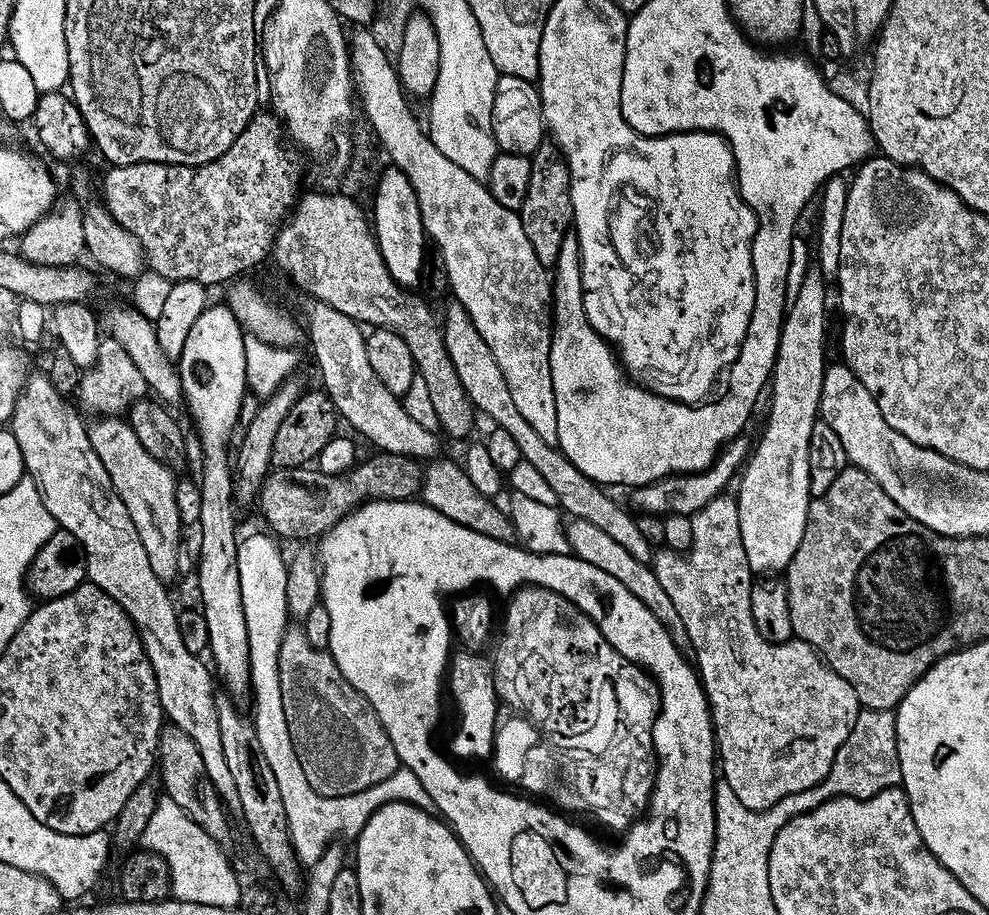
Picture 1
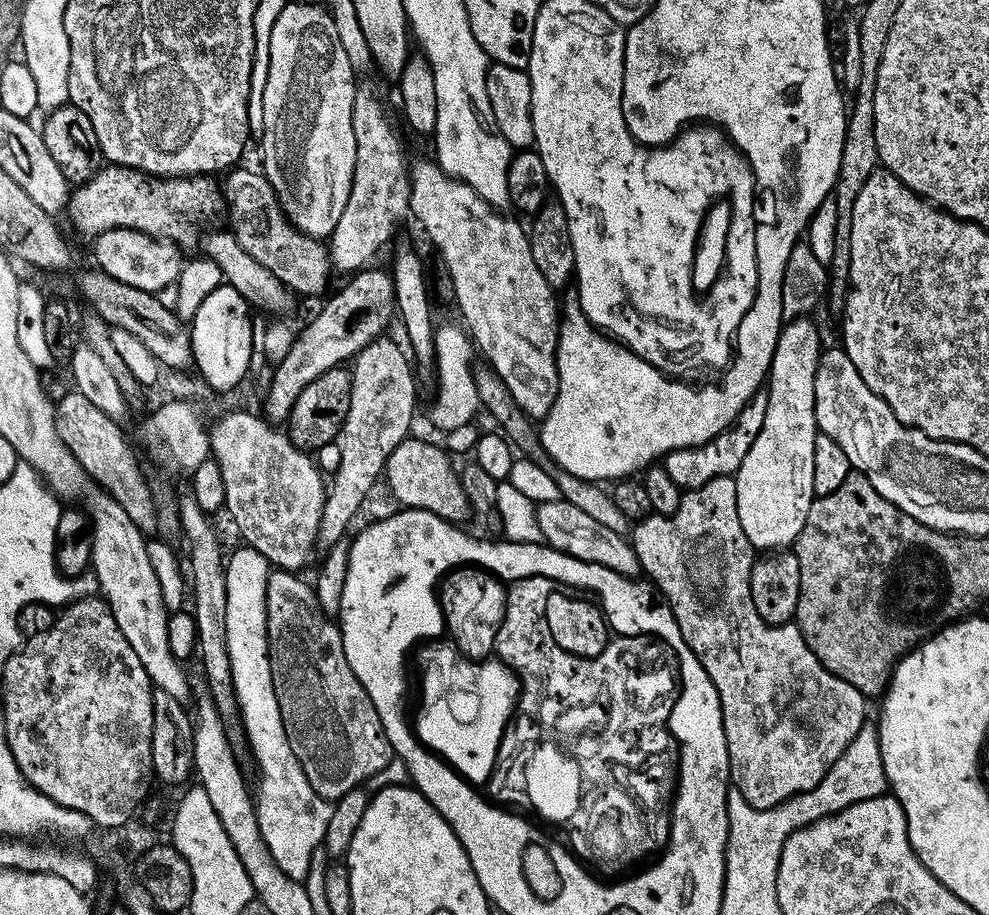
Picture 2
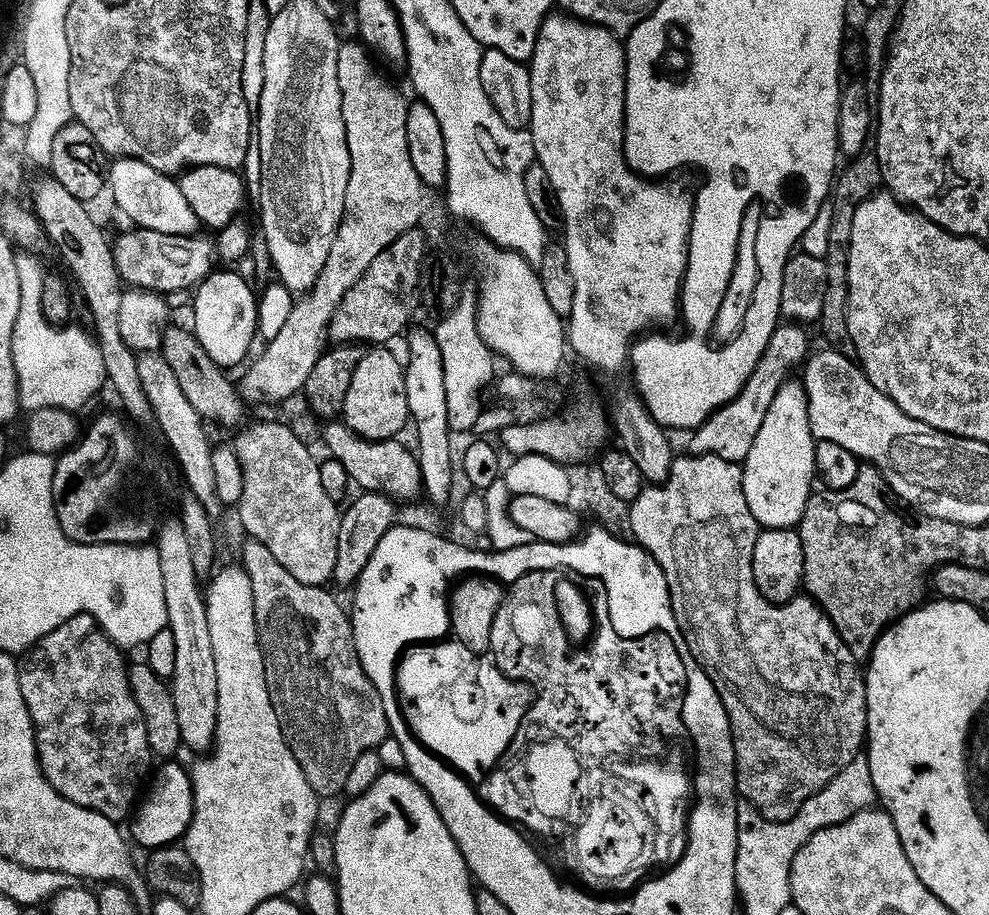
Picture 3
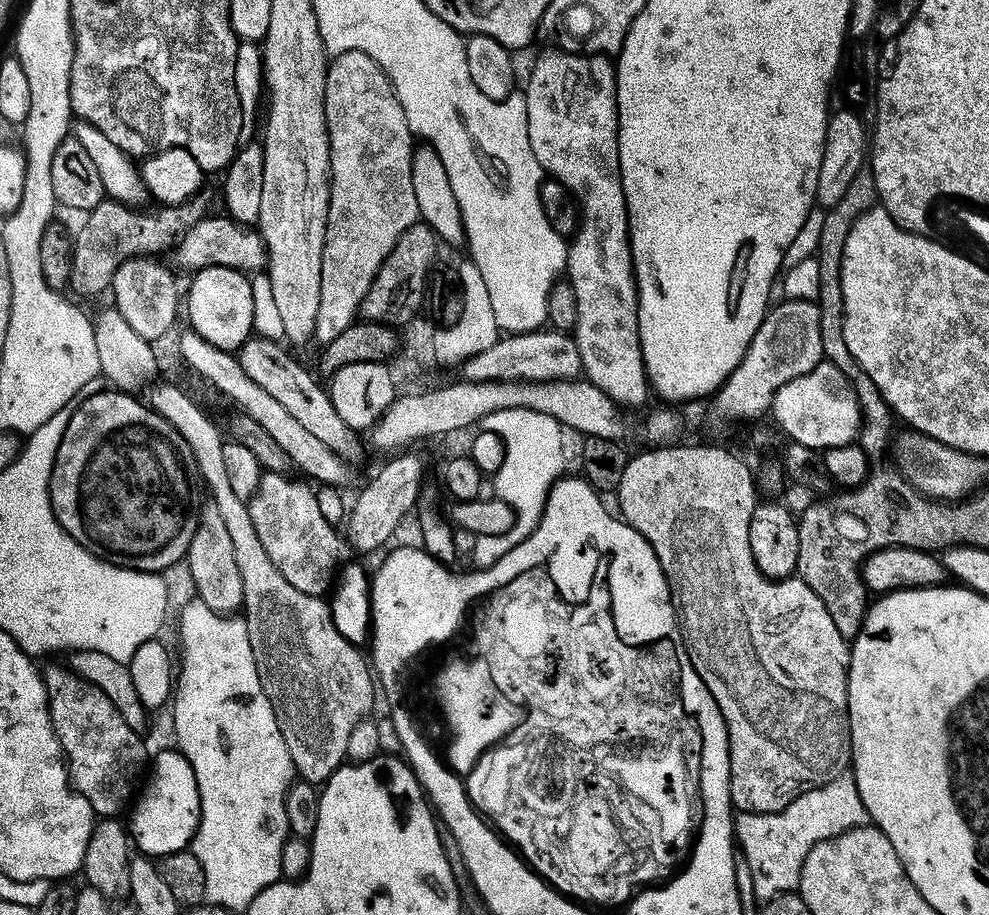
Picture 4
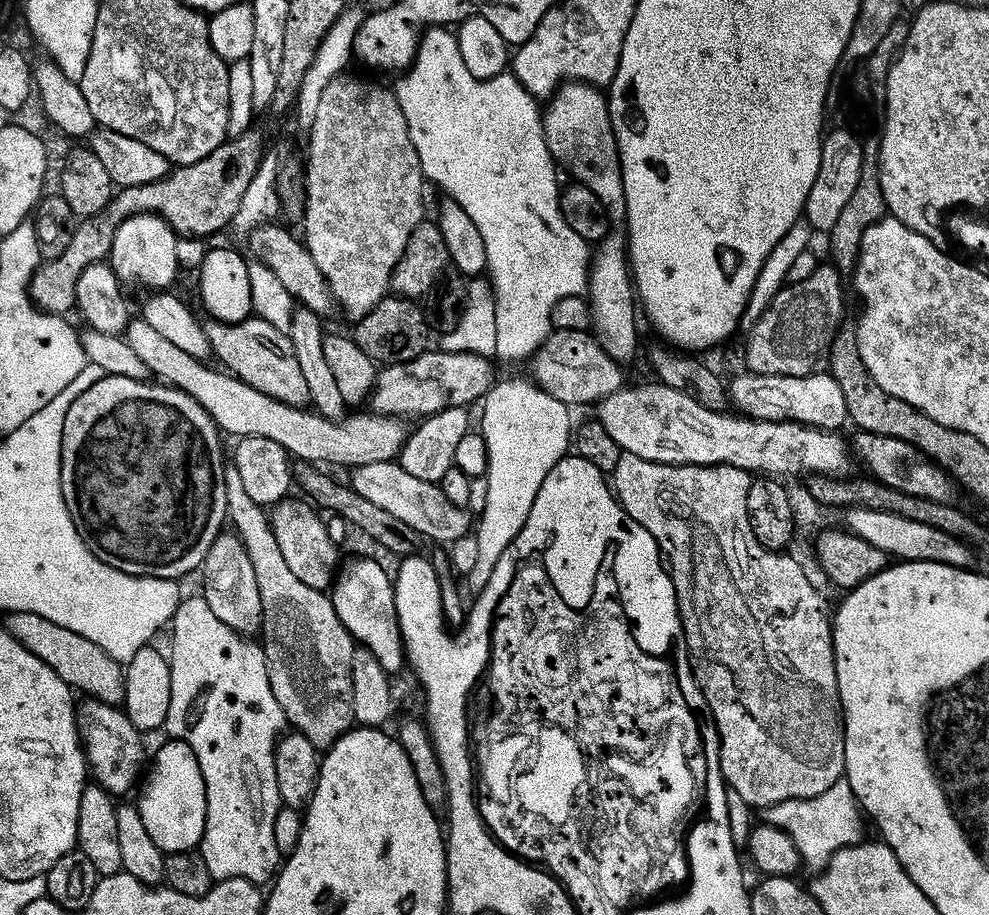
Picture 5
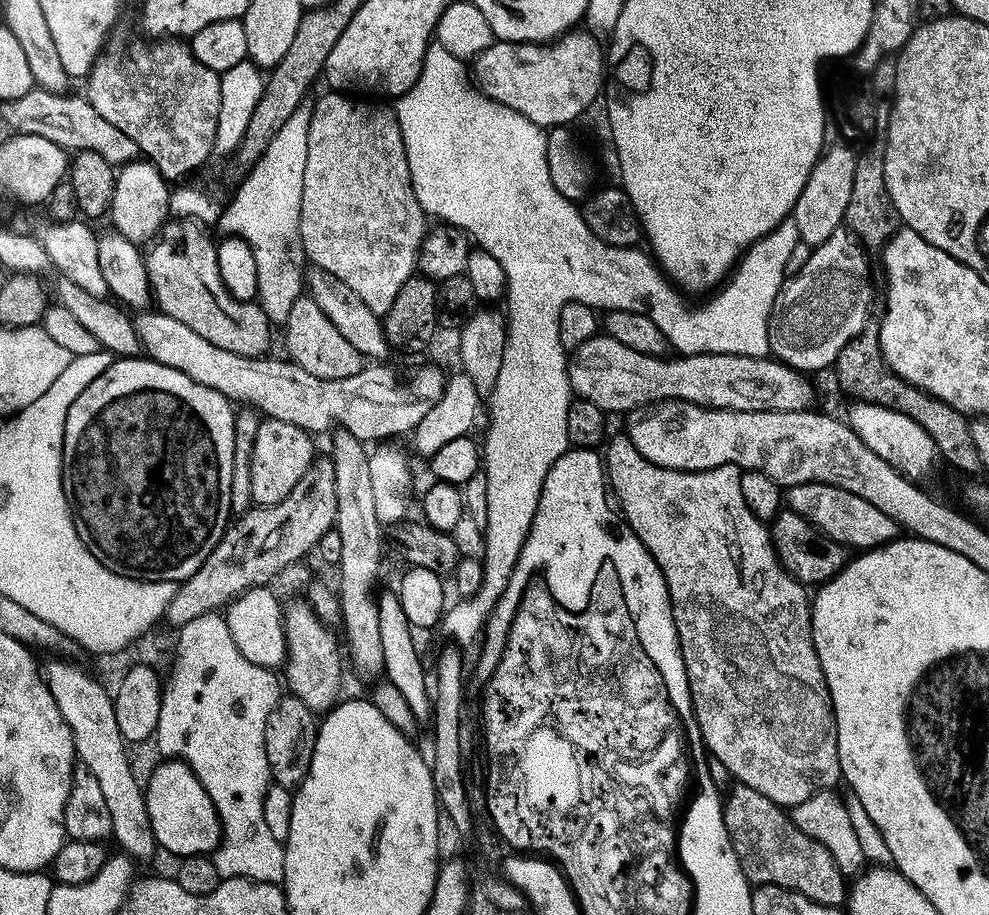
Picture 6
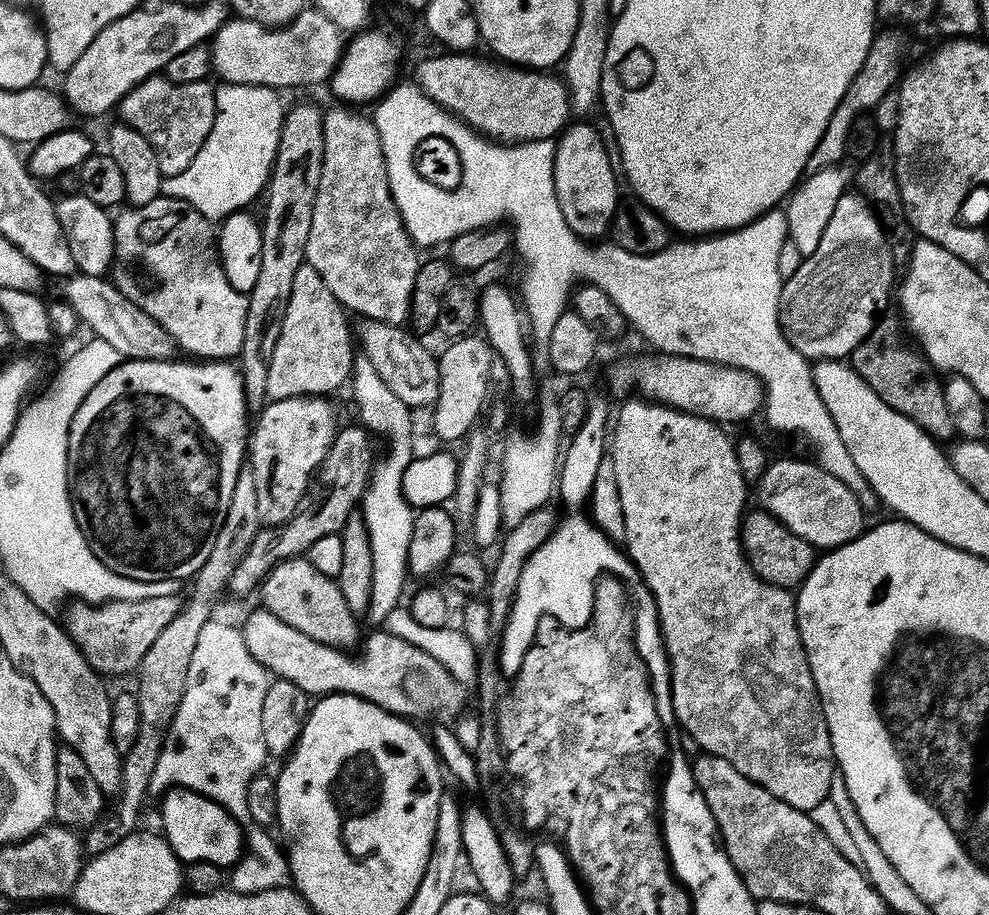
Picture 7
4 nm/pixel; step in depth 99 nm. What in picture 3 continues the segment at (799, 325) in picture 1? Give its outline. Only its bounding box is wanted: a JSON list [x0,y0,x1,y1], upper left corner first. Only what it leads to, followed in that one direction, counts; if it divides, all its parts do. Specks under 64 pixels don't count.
[742,378,816,529]

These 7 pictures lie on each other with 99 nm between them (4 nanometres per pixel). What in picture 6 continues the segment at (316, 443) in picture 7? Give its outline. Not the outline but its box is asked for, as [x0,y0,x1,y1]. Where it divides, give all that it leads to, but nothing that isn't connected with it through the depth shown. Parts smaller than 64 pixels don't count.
[250,419,314,506]

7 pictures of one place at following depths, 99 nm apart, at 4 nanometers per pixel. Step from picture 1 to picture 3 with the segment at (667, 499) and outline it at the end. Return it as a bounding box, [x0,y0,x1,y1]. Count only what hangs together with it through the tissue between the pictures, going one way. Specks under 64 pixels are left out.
[687,322,809,464]

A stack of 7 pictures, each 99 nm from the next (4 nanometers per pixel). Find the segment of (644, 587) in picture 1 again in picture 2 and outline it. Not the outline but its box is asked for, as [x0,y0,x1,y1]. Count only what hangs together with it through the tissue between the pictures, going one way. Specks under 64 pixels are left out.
[535,498,641,578]

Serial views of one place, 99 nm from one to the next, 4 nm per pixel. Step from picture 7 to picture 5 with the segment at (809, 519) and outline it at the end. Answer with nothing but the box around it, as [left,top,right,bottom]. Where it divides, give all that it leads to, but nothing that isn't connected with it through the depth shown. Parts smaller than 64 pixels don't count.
[843,507,973,568]

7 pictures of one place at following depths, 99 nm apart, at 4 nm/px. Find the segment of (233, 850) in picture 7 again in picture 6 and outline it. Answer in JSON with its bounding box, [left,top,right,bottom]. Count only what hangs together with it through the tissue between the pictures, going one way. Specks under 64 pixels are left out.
[144,758,222,858]

